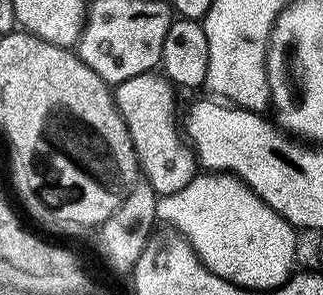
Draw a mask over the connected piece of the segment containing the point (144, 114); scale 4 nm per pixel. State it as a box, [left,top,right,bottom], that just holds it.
[112,71,199,198]

